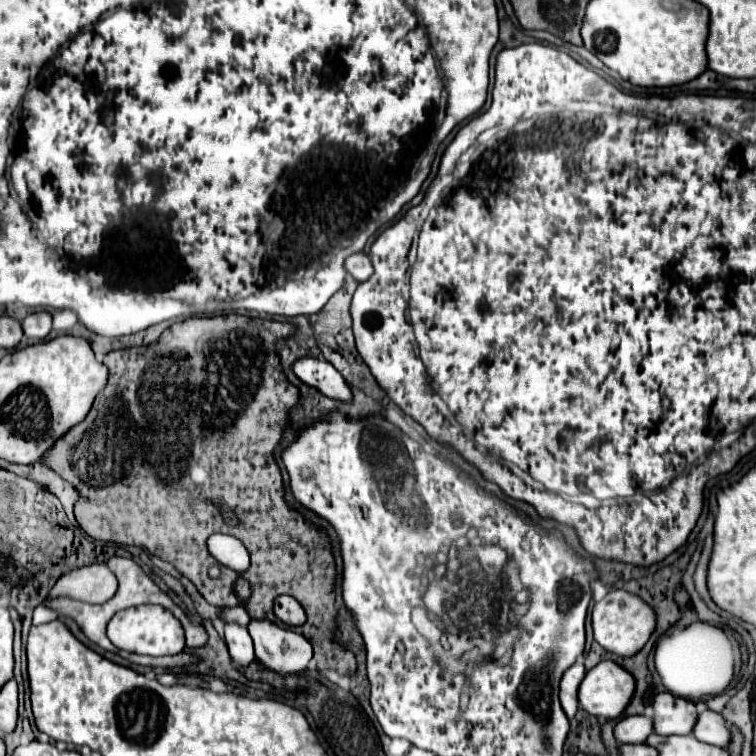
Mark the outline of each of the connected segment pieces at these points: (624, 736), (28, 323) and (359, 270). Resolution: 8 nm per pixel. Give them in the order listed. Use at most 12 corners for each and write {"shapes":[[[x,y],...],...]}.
{"shapes":[[[627,716],[615,726],[621,744],[643,744],[653,732],[647,716]],[[41,310],[23,320],[29,338],[43,340],[51,332],[51,314]],[[365,252],[351,254],[345,268],[357,282],[373,274]]]}

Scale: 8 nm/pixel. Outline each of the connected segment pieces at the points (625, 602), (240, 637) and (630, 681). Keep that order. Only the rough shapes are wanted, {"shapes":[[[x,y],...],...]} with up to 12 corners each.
{"shapes":[[[627,590],[593,606],[595,640],[637,654],[655,632],[655,610]],[[225,624],[229,654],[237,666],[253,662],[253,640],[245,626]],[[613,660],[591,668],[581,706],[619,718],[635,692],[635,678]]]}

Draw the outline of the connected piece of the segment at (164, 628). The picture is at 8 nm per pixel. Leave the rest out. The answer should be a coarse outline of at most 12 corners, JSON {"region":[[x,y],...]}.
{"region":[[159,604],[117,612],[107,636],[135,654],[185,650],[181,622]]}

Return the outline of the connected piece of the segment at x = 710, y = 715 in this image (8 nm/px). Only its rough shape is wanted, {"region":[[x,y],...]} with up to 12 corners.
{"region":[[713,710],[699,714],[693,736],[713,746],[731,742],[725,718]]}

